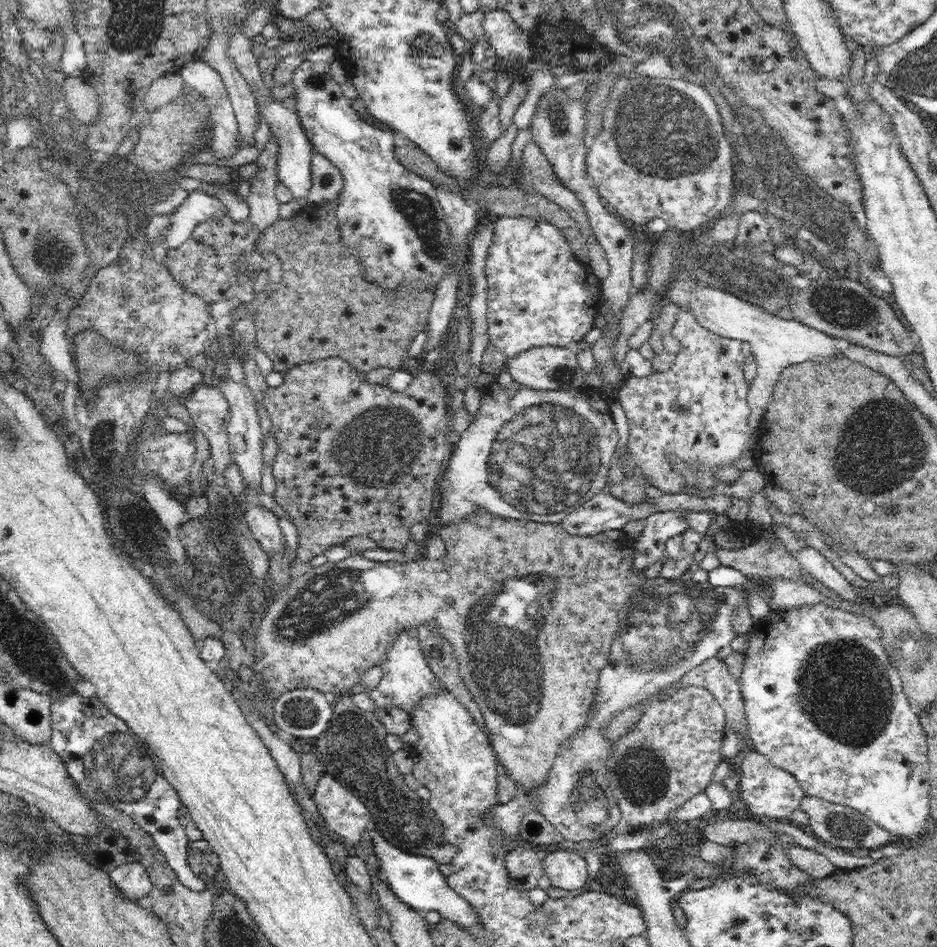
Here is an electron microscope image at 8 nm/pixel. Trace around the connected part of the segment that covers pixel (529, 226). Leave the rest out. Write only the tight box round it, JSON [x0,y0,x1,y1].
[484,215,604,359]

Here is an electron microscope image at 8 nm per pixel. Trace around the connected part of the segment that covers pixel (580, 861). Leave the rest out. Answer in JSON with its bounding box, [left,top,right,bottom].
[542,849,590,890]

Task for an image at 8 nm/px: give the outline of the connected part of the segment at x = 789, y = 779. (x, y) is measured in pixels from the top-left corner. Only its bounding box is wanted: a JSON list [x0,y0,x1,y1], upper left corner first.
[737,749,805,821]

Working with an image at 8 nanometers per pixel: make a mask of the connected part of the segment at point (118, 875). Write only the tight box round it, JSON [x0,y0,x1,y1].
[109,862,152,902]

